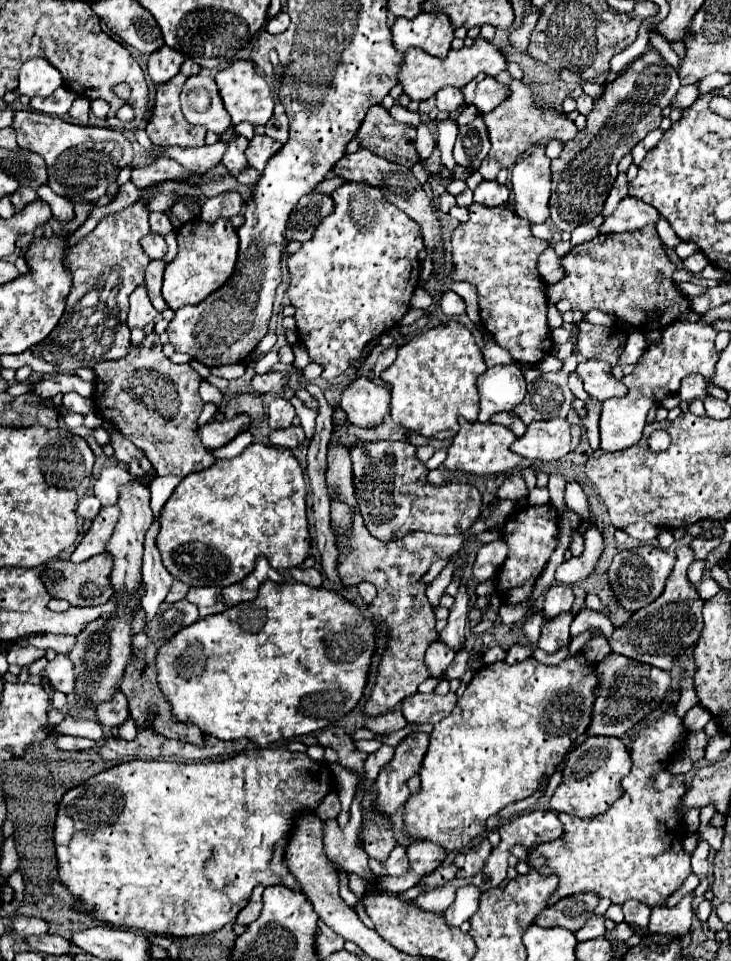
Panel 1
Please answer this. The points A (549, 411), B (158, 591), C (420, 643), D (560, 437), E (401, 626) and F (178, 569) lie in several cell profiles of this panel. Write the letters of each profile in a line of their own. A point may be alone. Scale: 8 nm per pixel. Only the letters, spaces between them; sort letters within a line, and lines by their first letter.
A
B
C E
D
F

